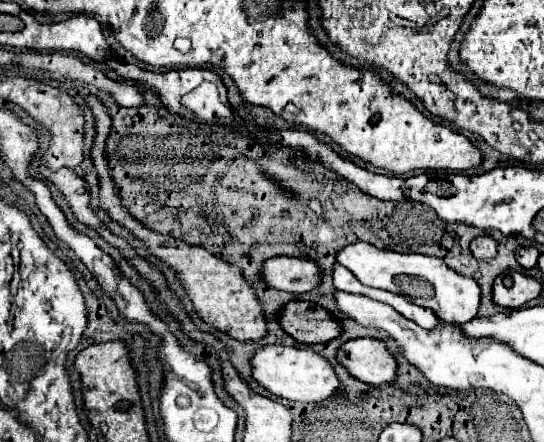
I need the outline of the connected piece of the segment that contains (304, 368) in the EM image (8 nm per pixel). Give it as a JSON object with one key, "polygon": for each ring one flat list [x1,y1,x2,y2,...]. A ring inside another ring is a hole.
{"polygon":[[269,345,255,353,255,357,251,359,251,365,253,365,255,379,275,397,281,397,287,401,321,403,333,397,341,389,341,379,337,377,333,365,321,353,315,353,311,349]]}

